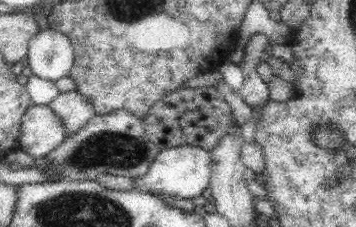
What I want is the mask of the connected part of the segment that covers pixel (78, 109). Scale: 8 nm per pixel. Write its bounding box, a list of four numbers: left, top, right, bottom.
[49,89,96,136]

